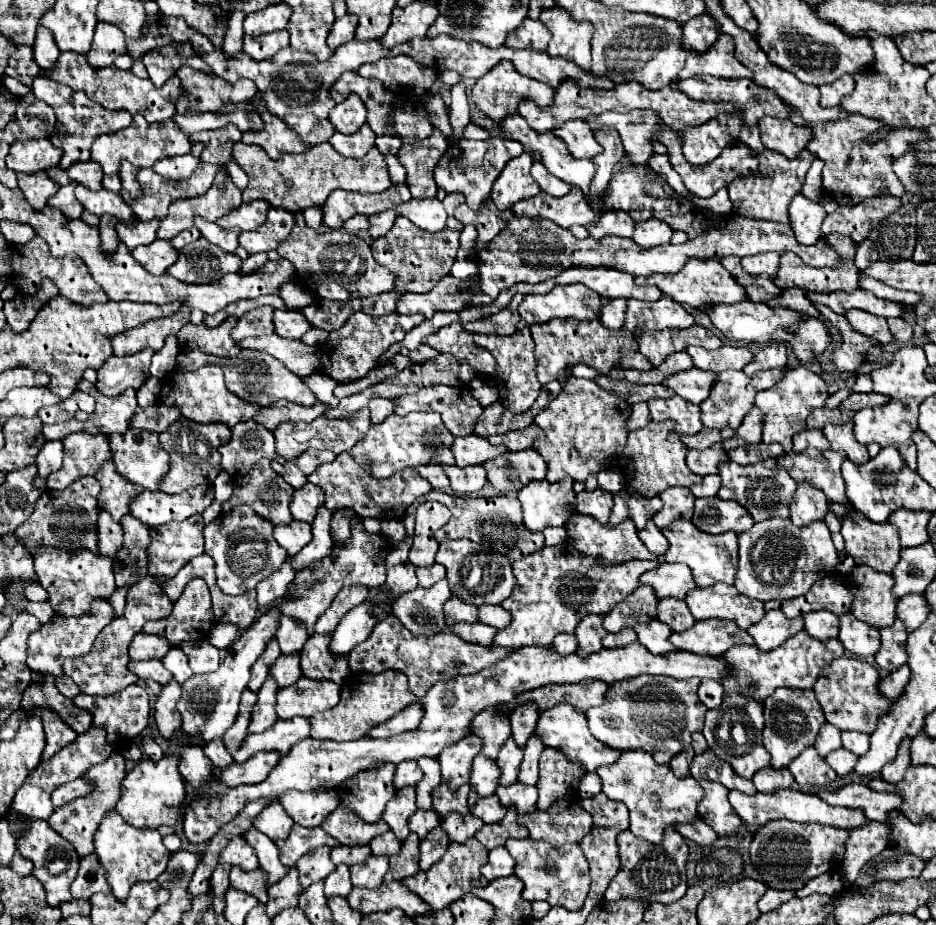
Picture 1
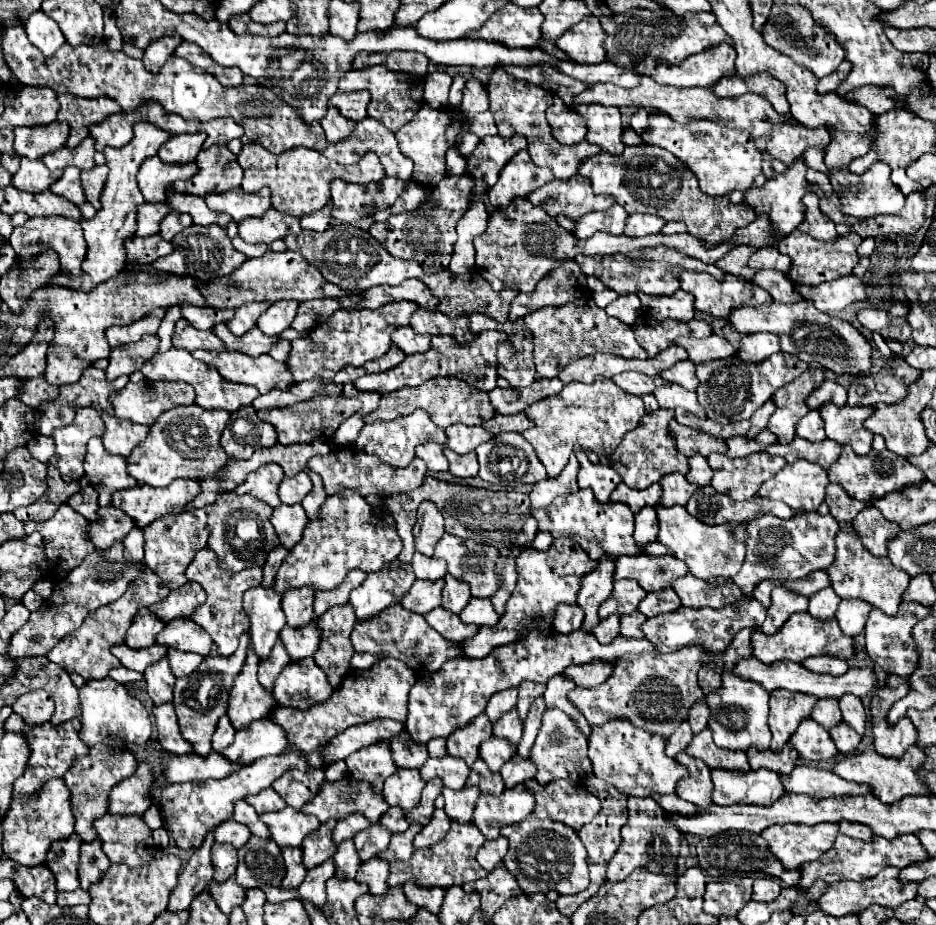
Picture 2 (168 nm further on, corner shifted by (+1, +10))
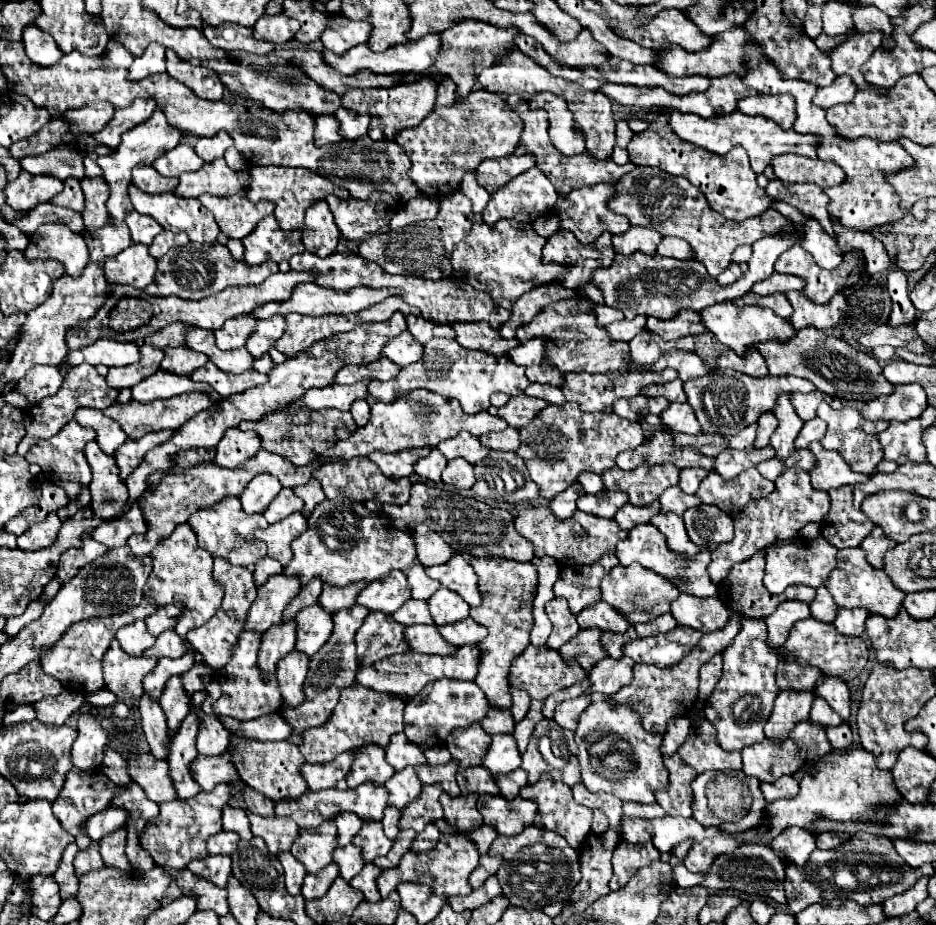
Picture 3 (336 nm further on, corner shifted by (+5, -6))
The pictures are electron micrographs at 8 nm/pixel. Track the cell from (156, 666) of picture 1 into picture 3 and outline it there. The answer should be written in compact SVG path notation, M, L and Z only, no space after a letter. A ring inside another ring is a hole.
M117 640L103 656L103 674L105 674L105 688L115 692L121 700L127 698L141 698L143 688L141 680L155 668L157 660L139 656L133 658L121 650Z

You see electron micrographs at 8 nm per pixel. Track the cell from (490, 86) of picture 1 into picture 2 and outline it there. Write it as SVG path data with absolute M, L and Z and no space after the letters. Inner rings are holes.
M497 68L493 74L491 74L491 80L487 84L487 90L489 90L489 100L491 100L491 112L495 114L495 122L497 122L497 128L499 128L499 134L503 138L509 138L509 136L515 136L515 134L521 134L529 140L529 154L533 158L533 162L537 166L549 166L553 170L553 174L561 180L567 180L571 178L575 172L577 172L577 166L591 158L593 154L601 154L601 148L597 148L595 144L575 144L575 146L565 146L565 144L559 144L553 134L551 134L551 128L549 128L549 122L545 118L545 110L553 104L553 94L543 90L541 86L535 86L535 84L521 84L517 78L513 78L511 74L507 74L505 70Z

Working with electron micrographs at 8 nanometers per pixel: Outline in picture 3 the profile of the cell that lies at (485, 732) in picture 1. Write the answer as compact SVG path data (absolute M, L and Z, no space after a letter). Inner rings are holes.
M471 558L469 562L479 576L479 590L483 598L479 608L471 608L471 618L487 626L489 630L489 636L479 644L485 656L481 656L481 666L475 682L485 692L493 708L505 710L511 708L511 694L507 682L509 664L529 646L529 632L533 628L533 612L529 604L523 606L519 600L529 600L529 592L535 592L537 568L531 562L515 562L515 560Z

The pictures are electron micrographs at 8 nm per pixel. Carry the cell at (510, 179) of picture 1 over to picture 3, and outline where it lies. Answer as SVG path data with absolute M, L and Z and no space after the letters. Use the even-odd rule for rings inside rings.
M531 168L521 172L521 176L515 176L509 184L505 184L505 188L499 188L495 194L491 194L491 202L485 206L481 216L483 216L483 222L487 224L495 224L497 220L503 220L503 218L515 218L523 224L533 224L545 212L553 210L557 198L559 194L555 192L549 178L539 168Z

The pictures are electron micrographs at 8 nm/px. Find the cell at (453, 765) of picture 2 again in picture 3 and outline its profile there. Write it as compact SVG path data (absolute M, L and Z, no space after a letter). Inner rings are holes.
M451 760L445 766L423 764L421 768L415 768L415 770L417 770L417 776L423 784L439 784L451 798L461 794L457 780L455 780L455 774L457 774L457 762L455 760Z

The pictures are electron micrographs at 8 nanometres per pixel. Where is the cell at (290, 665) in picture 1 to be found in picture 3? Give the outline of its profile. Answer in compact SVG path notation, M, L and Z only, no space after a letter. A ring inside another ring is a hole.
M315 604L315 606L303 608L295 616L295 622L297 622L295 650L313 658L317 654L317 650L327 642L331 630L333 630L333 620L331 620L329 612L321 612L321 608L317 608L317 604Z

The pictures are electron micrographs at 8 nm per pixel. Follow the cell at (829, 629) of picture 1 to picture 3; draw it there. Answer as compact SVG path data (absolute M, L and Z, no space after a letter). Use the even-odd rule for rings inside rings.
M825 586L817 588L817 596L809 604L809 608L811 608L811 618L825 622L825 624L833 624L833 620L837 616L837 604L833 604L833 598L829 596Z

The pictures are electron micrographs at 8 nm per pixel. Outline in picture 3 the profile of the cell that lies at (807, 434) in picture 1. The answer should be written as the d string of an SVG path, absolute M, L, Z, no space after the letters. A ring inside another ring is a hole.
M813 418L813 420L805 422L803 430L799 432L799 436L797 436L797 440L795 440L795 448L809 448L811 442L823 438L825 428L827 428L827 424L825 424L821 418Z

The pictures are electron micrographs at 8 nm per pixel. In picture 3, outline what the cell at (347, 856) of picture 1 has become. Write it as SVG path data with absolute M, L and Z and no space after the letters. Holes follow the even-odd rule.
M341 812L341 816L337 816L335 820L337 824L337 846L347 846L351 844L353 836L361 830L363 820L359 816L353 816L351 812Z

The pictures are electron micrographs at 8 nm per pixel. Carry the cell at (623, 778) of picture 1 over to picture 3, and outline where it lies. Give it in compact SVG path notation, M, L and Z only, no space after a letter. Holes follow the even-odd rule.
M607 696L591 698L591 708L585 710L575 730L575 742L579 746L577 758L583 768L581 782L591 792L603 790L619 800L655 804L655 792L669 788L667 768L659 752L663 738L645 732L641 728L641 720L637 720L637 714L631 708L619 708L617 704L611 704ZM601 754L605 754L603 760Z

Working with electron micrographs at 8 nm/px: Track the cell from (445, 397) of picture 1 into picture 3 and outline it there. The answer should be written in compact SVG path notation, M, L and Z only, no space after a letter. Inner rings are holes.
M413 390L401 400L395 400L393 404L381 404L375 402L371 406L371 420L363 428L357 428L347 440L339 440L325 456L319 456L319 460L349 460L355 456L367 456L369 452L383 450L383 452L399 452L405 448L415 448L415 446L437 446L439 442L457 436L461 430L471 432L473 436L483 436L489 432L505 430L507 424L505 420L491 416L487 410L477 412L473 416L465 414L461 404L457 400L449 400L445 396L439 396L429 390Z

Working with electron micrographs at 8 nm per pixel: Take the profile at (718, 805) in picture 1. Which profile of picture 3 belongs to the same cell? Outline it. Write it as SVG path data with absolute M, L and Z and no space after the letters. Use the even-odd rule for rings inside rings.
M673 754L665 756L665 766L669 770L669 788L657 792L657 804L665 808L669 816L683 816L691 818L693 816L693 790L691 790L691 780L697 776L683 760Z

